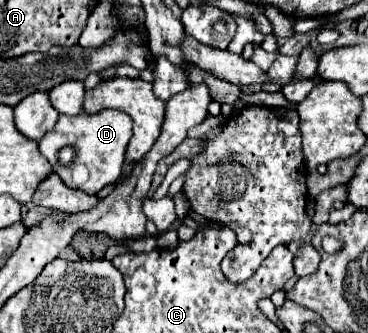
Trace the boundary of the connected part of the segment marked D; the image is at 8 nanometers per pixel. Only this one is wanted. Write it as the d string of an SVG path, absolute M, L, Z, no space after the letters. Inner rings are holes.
M104 109L94 115L88 115L88 113L80 113L74 117L60 115L52 133L46 133L38 141L38 145L42 155L50 161L54 171L62 177L62 181L68 187L80 189L84 193L98 193L102 187L120 179L124 153L126 153L130 137L132 137L132 119L128 117L128 113L118 109ZM66 145L76 149L76 157L68 165L60 165L58 153Z

